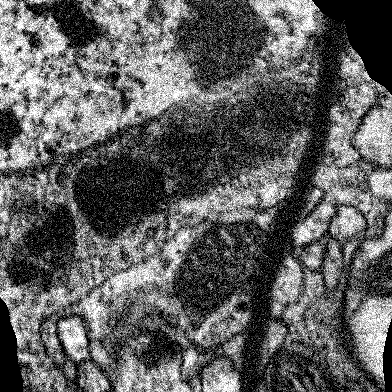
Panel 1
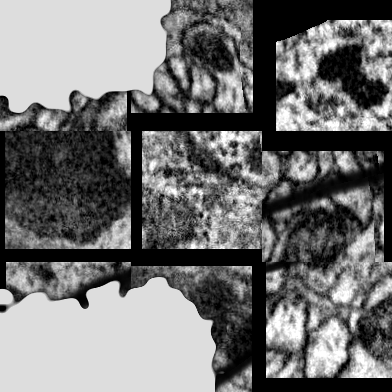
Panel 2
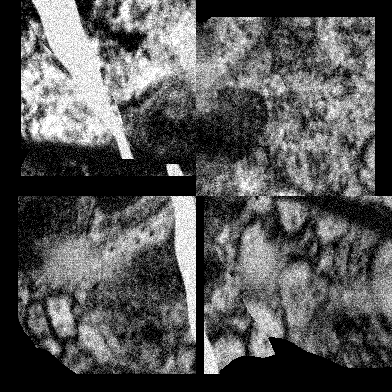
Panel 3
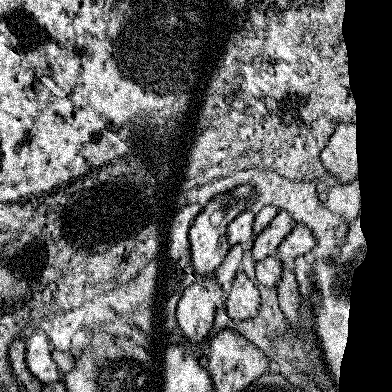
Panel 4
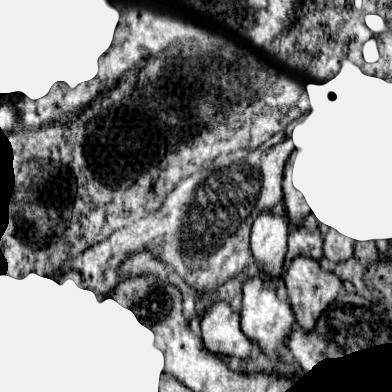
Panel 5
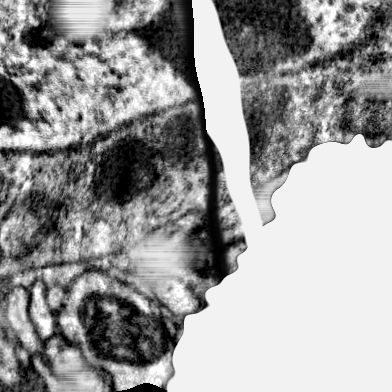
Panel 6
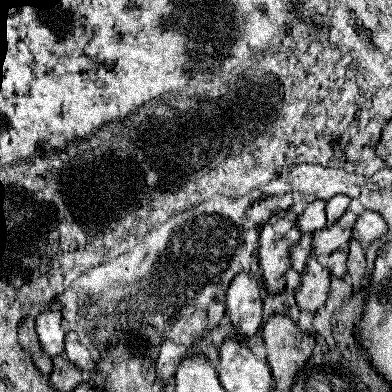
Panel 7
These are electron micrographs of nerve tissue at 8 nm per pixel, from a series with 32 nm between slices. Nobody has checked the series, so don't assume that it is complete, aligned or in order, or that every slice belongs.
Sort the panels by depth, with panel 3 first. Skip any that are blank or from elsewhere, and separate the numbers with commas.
3, 7, 1, 5, 4, 2, 6

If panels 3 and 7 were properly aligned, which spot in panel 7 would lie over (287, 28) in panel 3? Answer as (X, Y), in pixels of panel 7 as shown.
(302, 10)

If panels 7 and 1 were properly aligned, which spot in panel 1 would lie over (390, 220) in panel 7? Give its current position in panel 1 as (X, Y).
(368, 214)

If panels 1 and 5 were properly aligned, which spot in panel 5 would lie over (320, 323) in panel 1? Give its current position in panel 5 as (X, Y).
(373, 277)

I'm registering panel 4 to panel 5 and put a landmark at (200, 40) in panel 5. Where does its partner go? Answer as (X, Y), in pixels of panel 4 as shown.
(164, 108)

